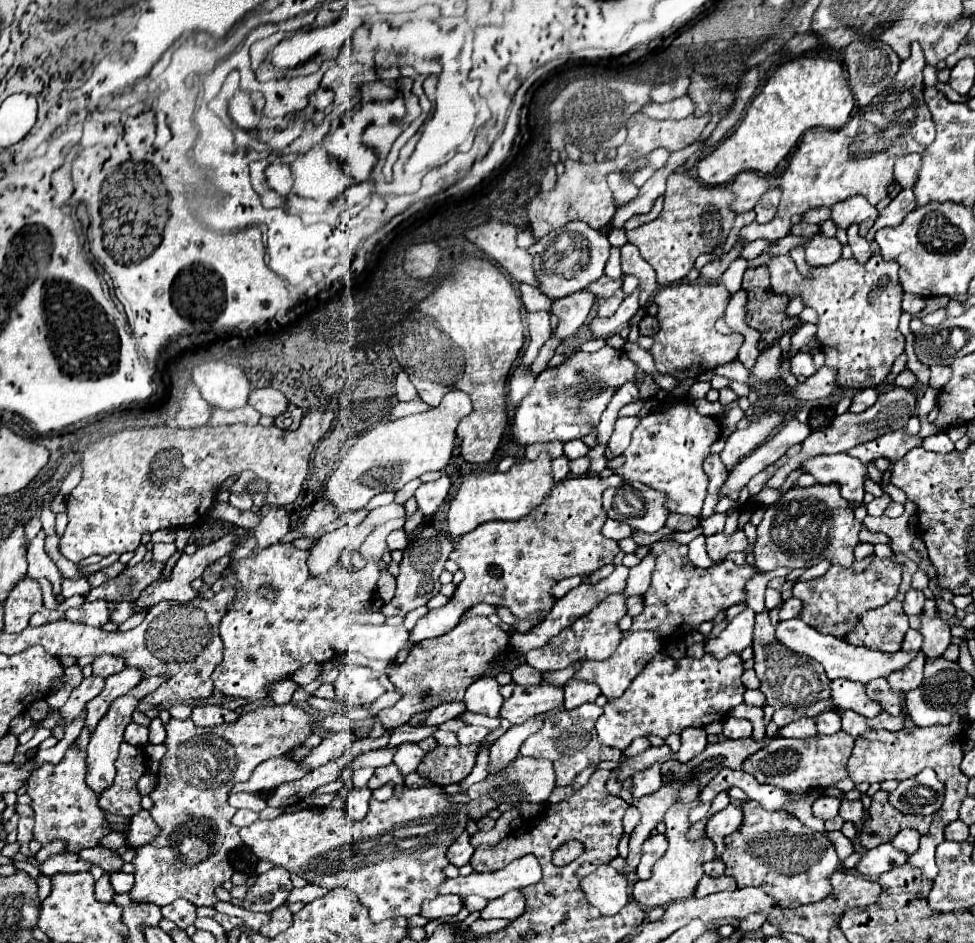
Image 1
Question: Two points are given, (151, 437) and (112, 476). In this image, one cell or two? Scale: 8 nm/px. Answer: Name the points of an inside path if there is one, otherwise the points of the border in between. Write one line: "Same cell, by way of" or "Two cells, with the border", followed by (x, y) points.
Same cell, by way of (126, 452)

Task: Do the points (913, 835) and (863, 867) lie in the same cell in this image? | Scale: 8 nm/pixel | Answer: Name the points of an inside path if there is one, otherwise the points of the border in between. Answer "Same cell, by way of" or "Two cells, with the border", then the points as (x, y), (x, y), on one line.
Two cells, with the border (891, 842), (897, 849), (900, 849), (901, 851), (907, 853), (908, 856)

